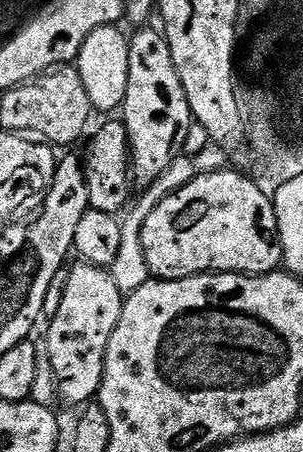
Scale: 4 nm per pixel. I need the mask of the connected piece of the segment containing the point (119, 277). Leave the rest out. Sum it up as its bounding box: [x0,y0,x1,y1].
[108,155,199,295]

